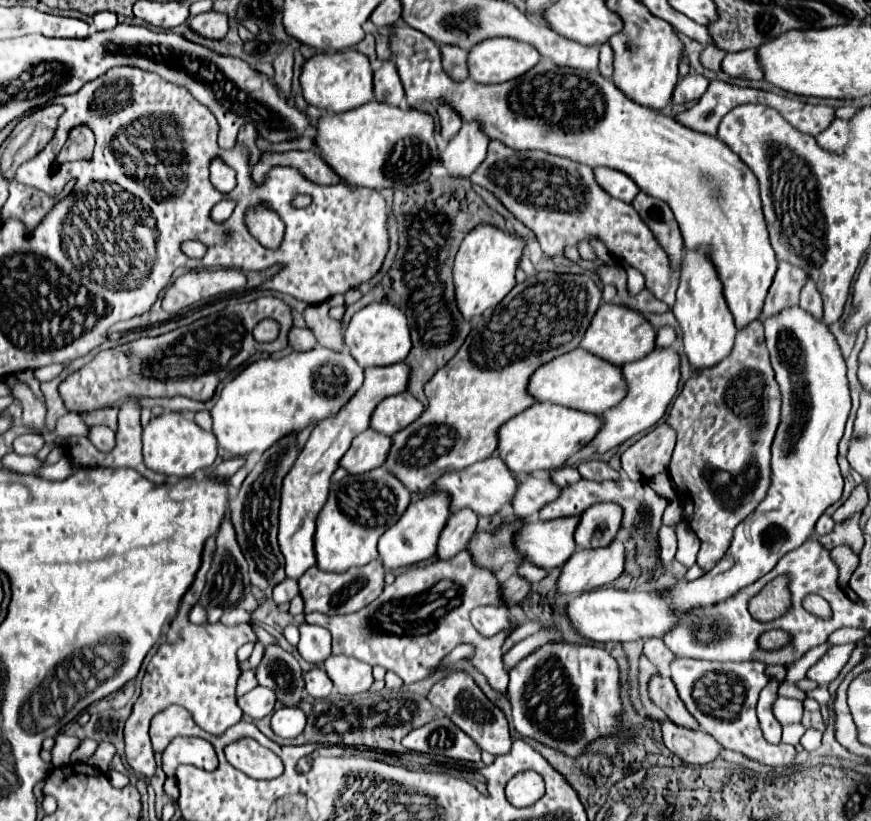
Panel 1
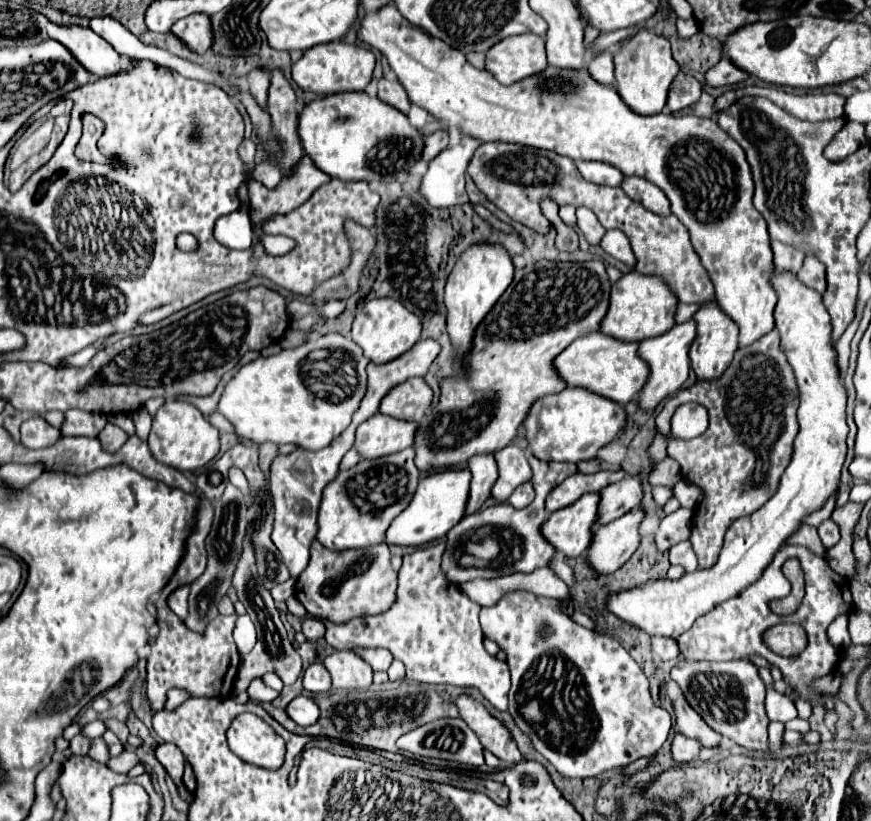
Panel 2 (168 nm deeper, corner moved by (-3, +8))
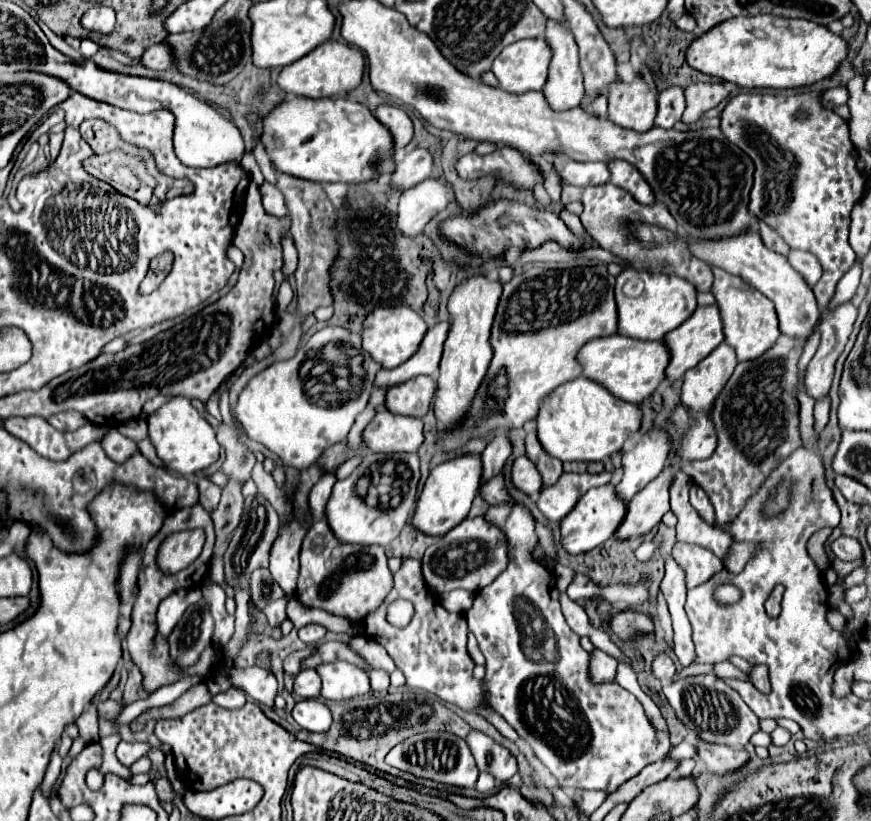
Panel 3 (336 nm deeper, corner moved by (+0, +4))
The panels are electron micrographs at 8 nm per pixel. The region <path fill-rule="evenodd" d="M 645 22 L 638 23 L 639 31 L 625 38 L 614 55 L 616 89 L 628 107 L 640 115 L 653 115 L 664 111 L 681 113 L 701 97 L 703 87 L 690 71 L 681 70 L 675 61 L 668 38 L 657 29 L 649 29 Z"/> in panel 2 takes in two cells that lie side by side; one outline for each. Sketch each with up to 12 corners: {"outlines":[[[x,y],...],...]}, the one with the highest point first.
{"outlines":[[[638,23],[614,55],[616,89],[640,115],[666,111],[682,70]],[[690,71],[675,76],[666,110],[681,113],[701,97],[703,87]]]}

